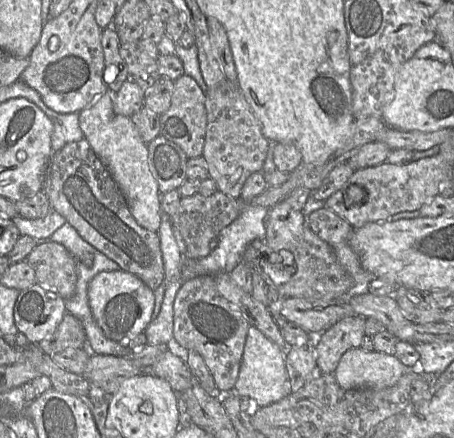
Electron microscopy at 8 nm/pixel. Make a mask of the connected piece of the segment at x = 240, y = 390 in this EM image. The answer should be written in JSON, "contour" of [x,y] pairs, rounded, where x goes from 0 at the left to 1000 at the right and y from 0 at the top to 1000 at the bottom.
{"contour":[[[551,742],[546,749],[535,817],[515,881],[515,895],[557,911],[559,927],[568,929],[593,927],[645,897],[637,888],[623,799],[557,742]]]}

